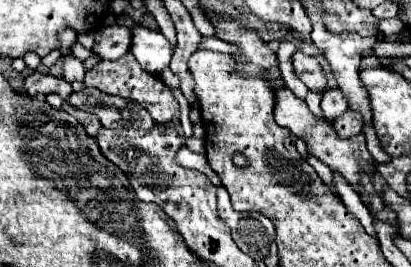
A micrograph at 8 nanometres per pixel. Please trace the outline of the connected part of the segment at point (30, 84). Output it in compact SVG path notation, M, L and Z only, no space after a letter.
M34 71L30 73L26 79L24 79L24 91L32 97L36 97L38 93L40 95L48 95L48 93L56 93L60 95L62 99L68 99L70 93L72 93L72 85L60 77L54 77L50 73L40 73L40 71Z

